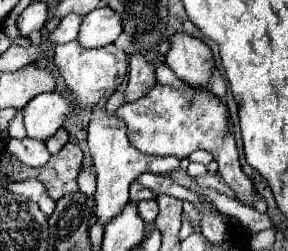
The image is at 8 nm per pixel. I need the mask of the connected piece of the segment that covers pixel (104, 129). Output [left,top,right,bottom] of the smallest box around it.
[87,97,179,227]

